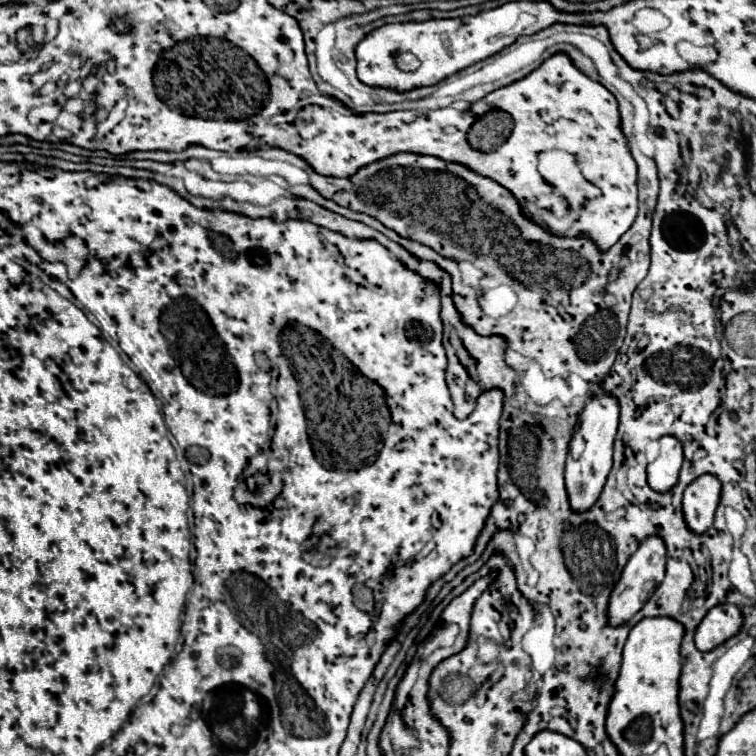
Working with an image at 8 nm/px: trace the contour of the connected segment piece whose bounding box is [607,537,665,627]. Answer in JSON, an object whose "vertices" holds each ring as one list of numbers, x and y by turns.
{"vertices":[[645,539,639,549,629,557,627,565,623,567,623,573,619,577,619,581,615,583,613,591,611,591,611,597,609,597,609,607,607,607,607,621,611,627,619,627,623,623,627,623,645,603,645,593,643,593,643,585,645,583,653,583,653,585,659,585,663,581,663,575,665,575,665,547,663,547,663,541,661,539]]}

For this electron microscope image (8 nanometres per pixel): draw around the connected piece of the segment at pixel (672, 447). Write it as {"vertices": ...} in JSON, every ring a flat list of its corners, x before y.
{"vertices":[[663,437,663,439,659,439,659,443,661,443,661,453,647,467,649,469,647,483,653,491,665,493,671,487,675,487,675,483,677,483,679,469,683,463,683,449,675,437]]}

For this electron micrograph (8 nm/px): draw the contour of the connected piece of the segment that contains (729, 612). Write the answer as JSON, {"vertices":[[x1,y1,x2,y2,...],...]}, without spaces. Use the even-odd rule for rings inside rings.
{"vertices":[[721,603,711,607,699,627,695,629,695,647,699,651,711,651,717,645,725,643,729,637,737,635,743,627,743,615,739,607]]}

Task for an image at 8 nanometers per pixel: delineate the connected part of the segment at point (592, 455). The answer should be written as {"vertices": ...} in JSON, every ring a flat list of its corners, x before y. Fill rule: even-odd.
{"vertices":[[599,393,597,397,587,399,587,405,585,405,585,409,579,417,579,425,577,425,577,431,581,433,581,437,585,441,585,449,575,459,569,453,567,465,565,465,565,489,567,489,571,511,585,513,599,499,605,479,611,471,611,463,613,463,613,439,617,433,617,425,619,425,619,403,615,397,611,397,607,393]]}

